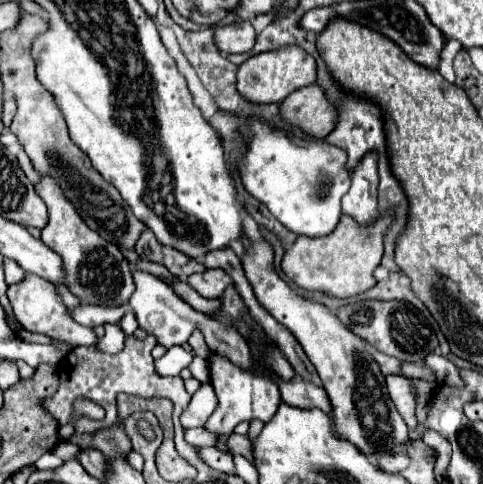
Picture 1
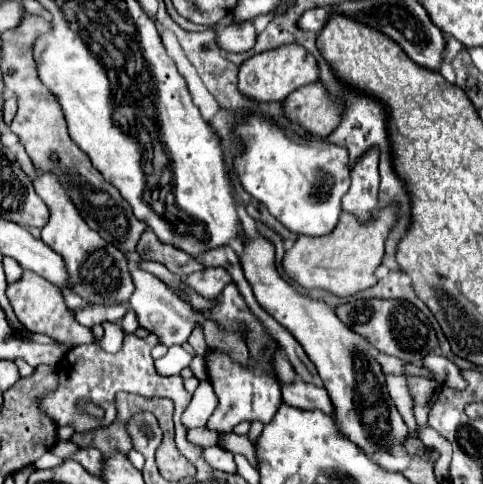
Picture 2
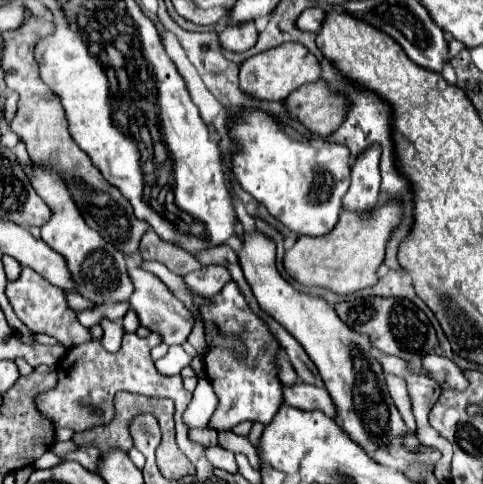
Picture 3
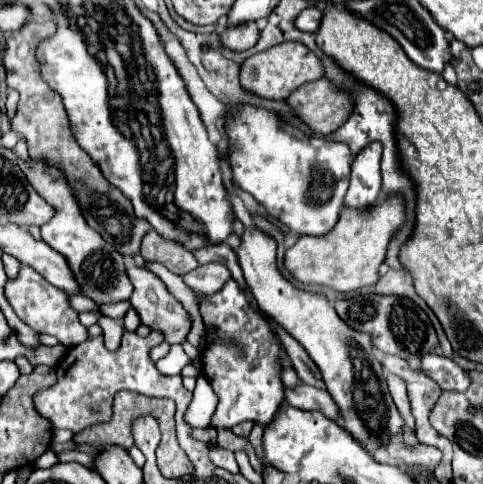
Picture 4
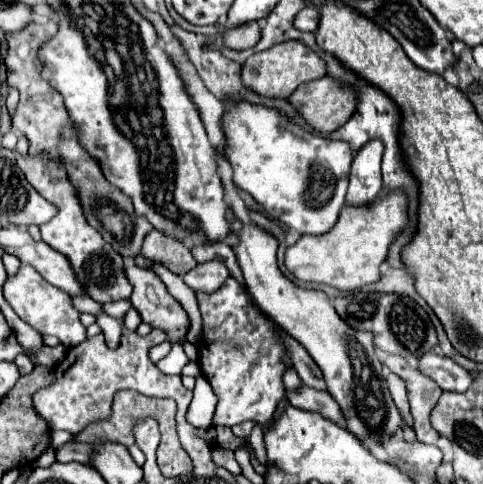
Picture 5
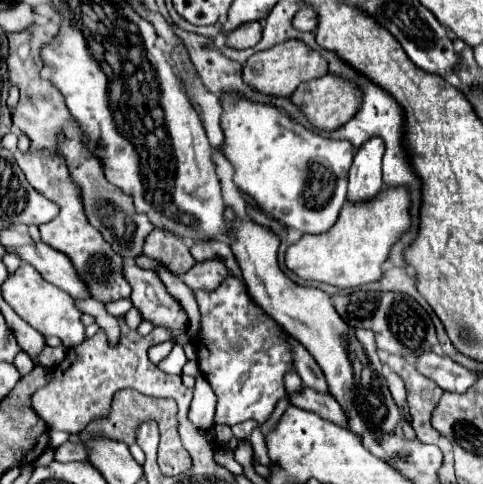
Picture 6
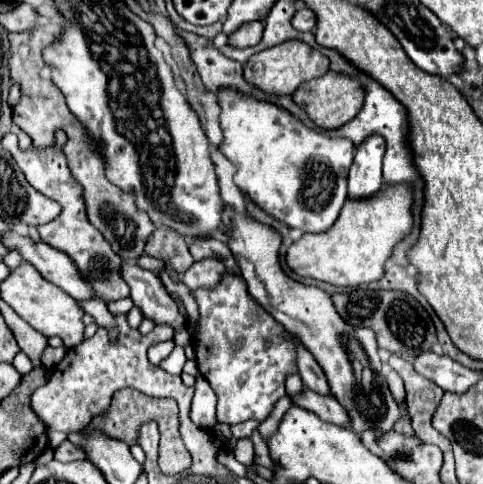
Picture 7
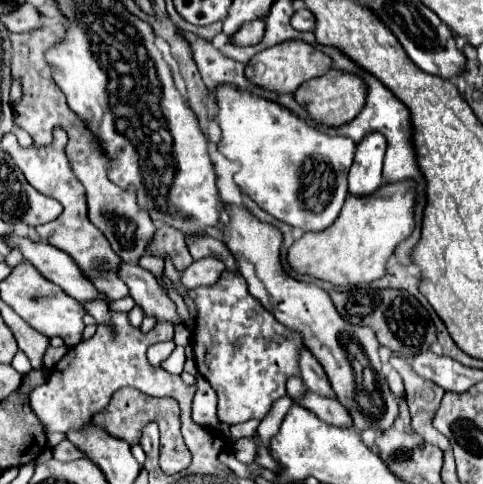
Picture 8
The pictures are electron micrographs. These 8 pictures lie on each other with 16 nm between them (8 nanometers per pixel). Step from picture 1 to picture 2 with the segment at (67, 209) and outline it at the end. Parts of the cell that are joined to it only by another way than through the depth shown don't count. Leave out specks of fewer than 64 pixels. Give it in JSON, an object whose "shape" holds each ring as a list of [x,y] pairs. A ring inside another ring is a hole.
{"shape":[[[38,172],[34,190],[42,196],[50,210],[50,220],[42,228],[42,240],[64,258],[70,290],[88,304],[126,304],[134,292],[134,284],[124,254],[116,246],[108,244],[96,230],[88,228],[88,224],[76,212],[72,200],[60,186],[58,178]]]}

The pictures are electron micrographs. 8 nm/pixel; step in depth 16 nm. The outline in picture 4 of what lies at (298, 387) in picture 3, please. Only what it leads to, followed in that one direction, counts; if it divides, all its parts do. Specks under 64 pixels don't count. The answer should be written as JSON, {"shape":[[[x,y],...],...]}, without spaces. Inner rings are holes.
{"shape":[[[300,382],[296,388],[284,388],[284,402],[302,410],[320,410],[330,420],[338,420],[338,408],[332,396],[322,388],[312,388]]]}

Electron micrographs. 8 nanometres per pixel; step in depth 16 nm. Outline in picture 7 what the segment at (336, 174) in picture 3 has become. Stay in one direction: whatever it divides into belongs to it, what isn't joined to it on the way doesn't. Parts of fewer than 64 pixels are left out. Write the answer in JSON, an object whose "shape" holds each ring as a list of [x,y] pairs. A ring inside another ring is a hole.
{"shape":[[[220,92],[218,102],[222,108],[220,128],[224,132],[220,152],[236,166],[234,184],[244,194],[248,194],[264,212],[288,224],[290,228],[300,228],[302,232],[328,230],[336,222],[340,208],[346,202],[348,170],[354,158],[352,144],[348,144],[348,140],[336,140],[318,130],[306,128],[286,110],[268,102],[258,102],[246,94],[240,96],[240,92]]]}

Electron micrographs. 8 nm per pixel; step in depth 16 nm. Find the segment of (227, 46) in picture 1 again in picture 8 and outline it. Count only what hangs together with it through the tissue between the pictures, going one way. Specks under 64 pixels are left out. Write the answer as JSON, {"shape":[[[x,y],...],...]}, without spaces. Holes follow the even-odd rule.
{"shape":[[[252,20],[246,22],[244,26],[240,26],[240,30],[236,34],[232,34],[230,42],[236,46],[254,46],[256,42],[260,42],[264,36],[264,22],[262,20]]]}

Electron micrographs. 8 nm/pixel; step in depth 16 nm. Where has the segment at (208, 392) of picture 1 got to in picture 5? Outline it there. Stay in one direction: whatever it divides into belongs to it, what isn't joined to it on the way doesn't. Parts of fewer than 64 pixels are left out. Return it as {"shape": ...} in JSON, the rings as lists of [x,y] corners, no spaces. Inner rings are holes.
{"shape":[[[196,376],[196,388],[194,388],[194,398],[190,402],[190,408],[186,412],[186,420],[194,428],[210,428],[212,426],[212,416],[216,410],[216,394],[212,392],[212,386],[204,376]]]}

